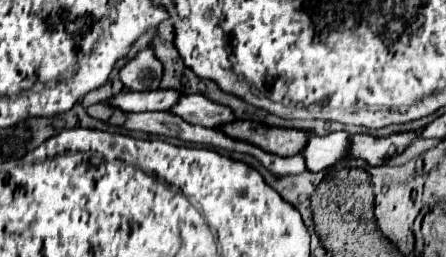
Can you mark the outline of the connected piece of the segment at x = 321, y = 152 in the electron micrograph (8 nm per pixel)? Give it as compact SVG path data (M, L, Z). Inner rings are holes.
M330 132L326 136L310 138L306 148L302 150L308 170L320 172L342 162L348 156L348 138L348 132Z

